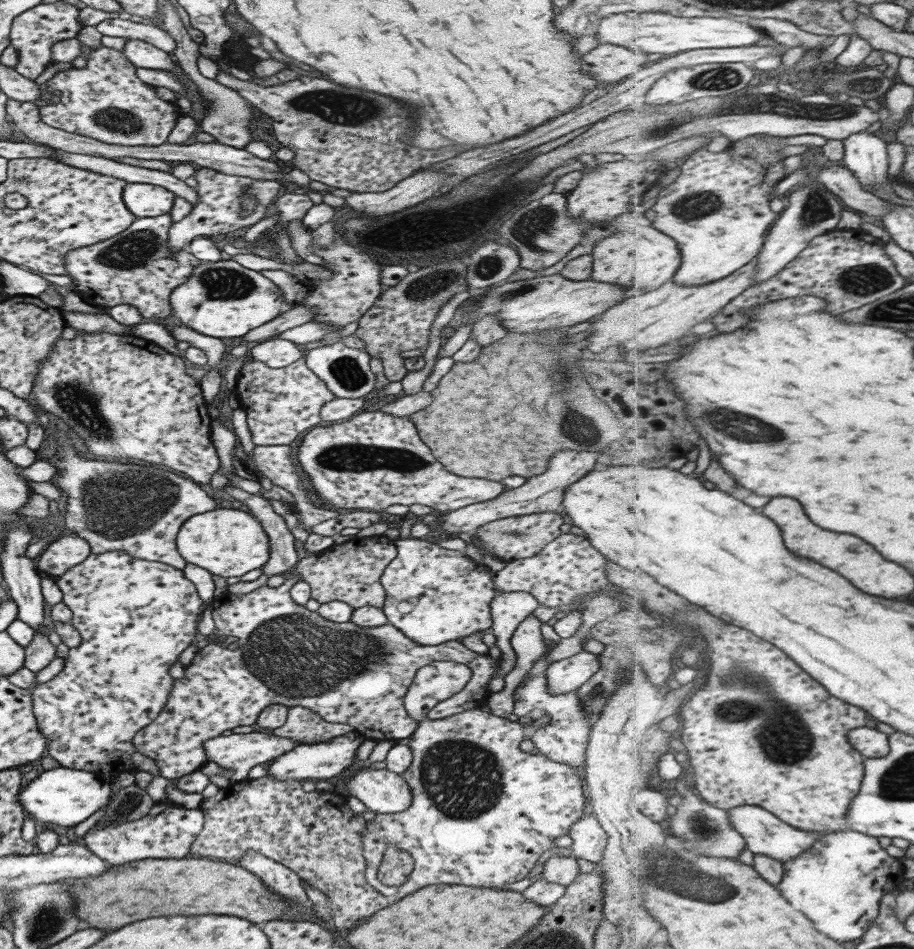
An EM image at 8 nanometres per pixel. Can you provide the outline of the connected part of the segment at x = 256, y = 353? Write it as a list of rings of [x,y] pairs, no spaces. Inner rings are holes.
[[[273,338],[259,342],[255,346],[249,346],[247,352],[251,355],[252,361],[261,362],[275,369],[297,362],[303,357],[303,353],[304,350],[294,342]]]

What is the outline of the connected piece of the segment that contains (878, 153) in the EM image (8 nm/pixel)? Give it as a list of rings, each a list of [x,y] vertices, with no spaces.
[[[860,132],[845,140],[844,165],[859,177],[863,188],[877,189],[881,184],[891,183],[889,175],[890,156],[888,143],[874,133]]]

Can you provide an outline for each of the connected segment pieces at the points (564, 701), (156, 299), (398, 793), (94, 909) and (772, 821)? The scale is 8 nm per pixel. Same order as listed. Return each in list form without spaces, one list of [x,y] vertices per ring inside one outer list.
[[[544,676],[527,677],[527,681],[514,691],[513,700],[513,719],[529,714],[535,720],[535,732],[530,740],[539,753],[553,762],[574,768],[584,764],[584,754],[593,716],[590,718],[590,714],[582,709],[576,690],[552,695],[548,693]]]
[[[170,213],[155,217],[137,218],[121,232],[107,240],[70,250],[62,256],[64,274],[71,278],[70,288],[82,299],[99,310],[110,309],[118,304],[134,306],[143,318],[169,318],[172,315],[169,297],[171,291],[183,284],[191,276],[193,269],[200,263],[186,249],[172,253],[168,245],[168,228],[171,224]]]
[[[386,768],[359,769],[344,787],[347,796],[355,796],[374,813],[398,813],[411,804],[411,793],[405,779]]]
[[[186,856],[181,859],[155,860],[144,859],[123,864],[123,866],[111,866],[101,876],[88,876],[69,880],[73,882],[73,896],[77,900],[77,916],[85,920],[91,928],[107,928],[117,930],[119,926],[153,918],[153,916],[175,916],[175,914],[225,914],[235,915],[249,922],[267,922],[282,919],[286,916],[287,902],[277,896],[275,892],[269,892],[268,888],[261,882],[261,879],[245,868],[237,864],[229,864],[225,861]]]
[[[736,806],[729,810],[730,821],[736,830],[744,837],[745,846],[755,855],[763,854],[779,860],[784,864],[789,860],[797,858],[803,852],[811,850],[815,842],[821,838],[821,834],[813,834],[799,830],[790,823],[780,819],[775,813],[762,806]]]

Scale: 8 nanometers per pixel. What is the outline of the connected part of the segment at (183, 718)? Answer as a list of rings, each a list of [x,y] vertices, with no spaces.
[[[288,573],[279,586],[265,584],[238,596],[226,590],[209,602],[208,608],[217,635],[226,636],[229,640],[208,643],[199,648],[191,662],[185,666],[183,677],[173,681],[161,712],[132,736],[135,750],[151,758],[157,765],[159,776],[177,779],[199,770],[197,768],[206,763],[203,741],[219,736],[223,730],[255,723],[257,715],[271,704],[300,706],[312,710],[325,722],[349,725],[363,739],[406,741],[415,730],[416,720],[405,712],[402,704],[405,691],[411,684],[415,671],[433,661],[453,661],[465,665],[470,670],[470,677],[460,691],[430,708],[427,718],[445,718],[465,710],[479,709],[484,704],[484,698],[490,695],[487,683],[498,672],[500,658],[477,654],[460,641],[454,640],[435,646],[418,645],[388,623],[375,628],[361,628],[350,620],[328,621],[316,612],[307,610],[307,606],[296,605],[291,600],[289,589],[297,581],[301,581],[298,574]]]

